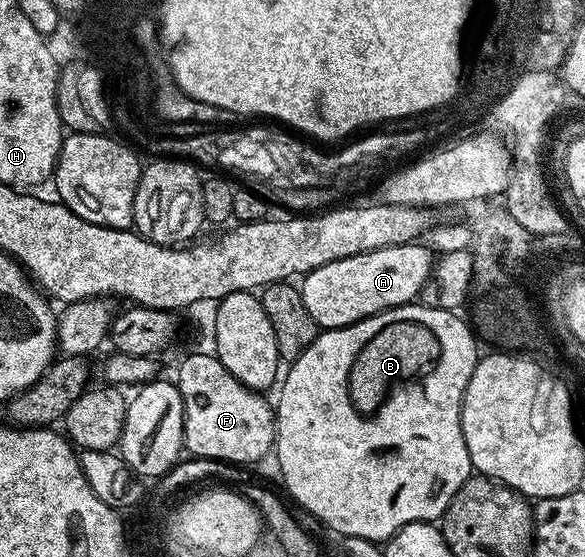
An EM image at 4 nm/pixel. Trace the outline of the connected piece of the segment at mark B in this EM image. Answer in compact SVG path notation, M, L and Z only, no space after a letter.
M421 302L405 303L402 307L393 307L387 311L376 313L367 319L361 319L358 323L353 323L347 327L332 327L323 330L312 341L312 345L308 345L308 349L304 349L304 353L300 353L300 357L293 360L289 364L290 372L281 380L282 392L278 395L278 403L276 399L276 434L274 436L274 451L278 455L278 471L282 474L282 483L286 486L286 491L303 507L306 511L311 511L316 518L322 523L327 523L334 531L339 531L342 537L360 537L361 539L373 539L375 541L389 540L390 536L396 534L398 530L409 523L428 523L431 521L441 520L442 514L448 509L448 505L452 501L452 497L460 489L460 485L464 485L464 481L471 478L472 468L470 466L470 458L468 457L468 445L464 445L464 433L462 432L462 398L468 389L468 381L472 377L472 373L476 369L480 358L479 340L476 338L469 322L465 318L461 319L461 314L445 311L439 307L427 307Z

